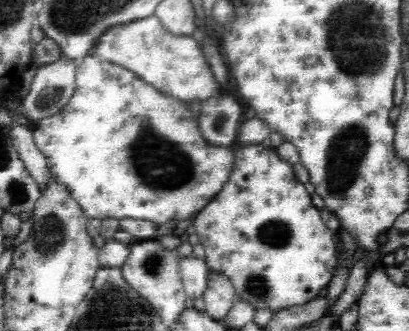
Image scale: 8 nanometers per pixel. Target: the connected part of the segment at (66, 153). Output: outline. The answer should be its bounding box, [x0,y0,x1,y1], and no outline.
[28,55,234,225]

